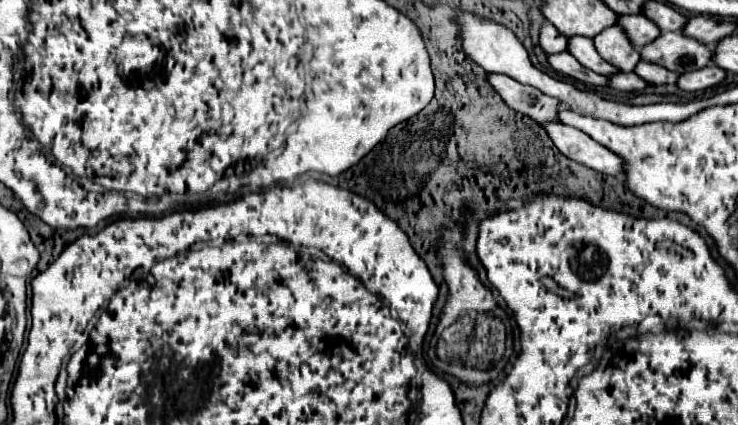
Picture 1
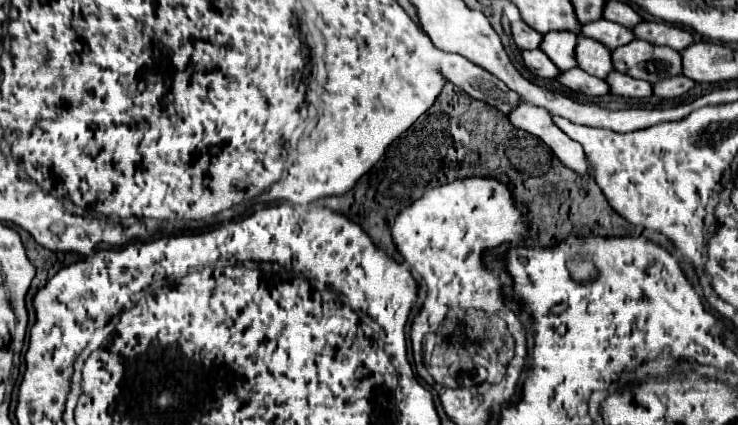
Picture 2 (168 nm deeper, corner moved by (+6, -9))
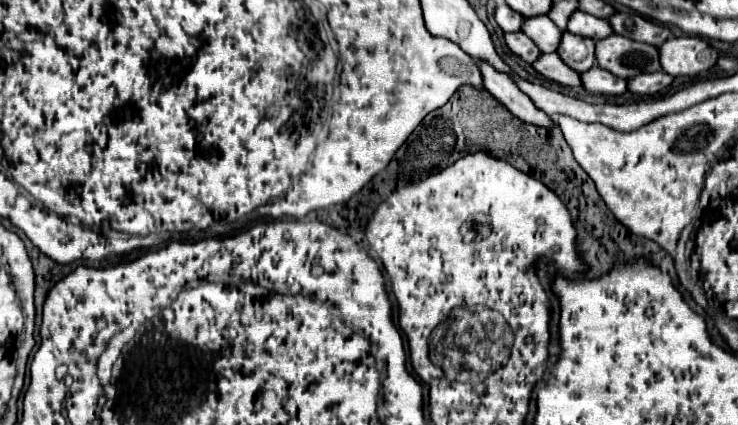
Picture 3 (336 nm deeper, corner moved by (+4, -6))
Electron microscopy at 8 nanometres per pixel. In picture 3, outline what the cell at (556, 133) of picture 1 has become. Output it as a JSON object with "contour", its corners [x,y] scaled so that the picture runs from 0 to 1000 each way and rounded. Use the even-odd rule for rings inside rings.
{"contour":[[[645,139],[645,153],[653,172],[656,209],[664,224],[669,224],[680,247],[686,247],[696,275],[710,280],[713,289],[721,289],[729,299],[748,299],[748,280],[737,261],[732,261],[721,242],[721,233],[715,233],[715,224],[710,224],[710,214],[705,214],[699,205],[699,195],[691,176],[683,176],[680,167],[669,167],[669,158],[656,139]]]}

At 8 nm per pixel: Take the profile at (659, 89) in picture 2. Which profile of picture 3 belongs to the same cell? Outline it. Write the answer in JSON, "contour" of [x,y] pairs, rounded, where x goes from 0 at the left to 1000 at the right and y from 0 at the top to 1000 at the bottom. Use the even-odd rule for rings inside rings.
{"contour":[[[900,167],[878,172],[878,176],[862,176],[851,191],[851,214],[862,224],[886,224],[892,214],[900,214],[911,195],[911,181]]]}

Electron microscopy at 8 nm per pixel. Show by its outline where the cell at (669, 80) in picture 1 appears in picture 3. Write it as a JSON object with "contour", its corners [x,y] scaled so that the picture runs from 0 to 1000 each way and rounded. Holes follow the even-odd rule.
{"contour":[[[802,158],[802,167],[786,172],[789,205],[799,219],[813,219],[813,224],[843,224],[848,219],[848,186],[840,186],[829,176],[827,167],[818,167],[813,158]]]}

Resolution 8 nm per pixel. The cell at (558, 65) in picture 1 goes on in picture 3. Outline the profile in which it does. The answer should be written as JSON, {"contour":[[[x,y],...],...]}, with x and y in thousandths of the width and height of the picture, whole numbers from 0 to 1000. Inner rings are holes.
{"contour":[[[699,73],[699,78],[683,78],[683,96],[688,106],[688,115],[707,134],[713,148],[724,148],[732,129],[732,115],[721,101],[721,92],[715,92],[707,73]]]}

